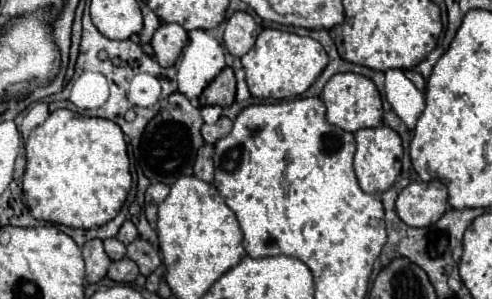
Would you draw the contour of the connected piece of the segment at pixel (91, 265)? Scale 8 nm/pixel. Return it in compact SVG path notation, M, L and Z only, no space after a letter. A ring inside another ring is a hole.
M92 239L82 247L82 257L86 263L86 281L88 283L98 283L100 279L106 277L108 265L112 263L110 257L106 255L102 247L102 239Z

